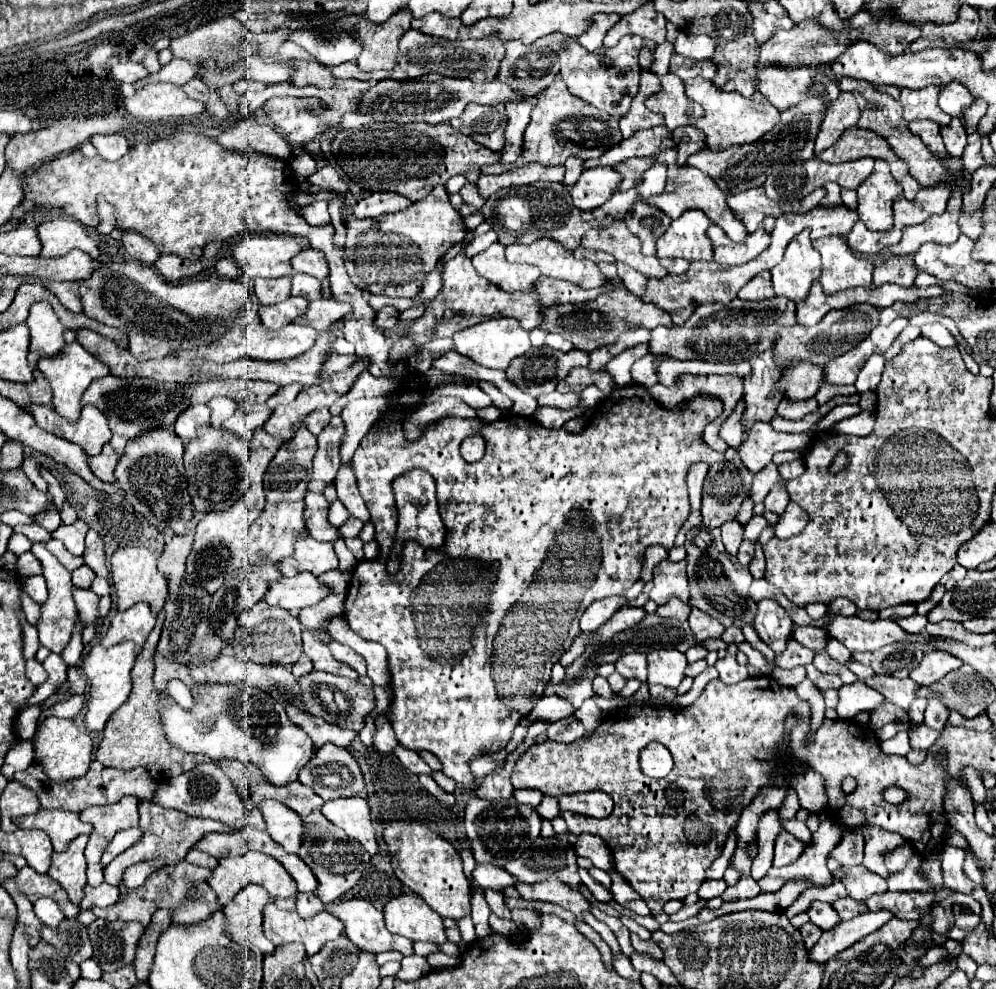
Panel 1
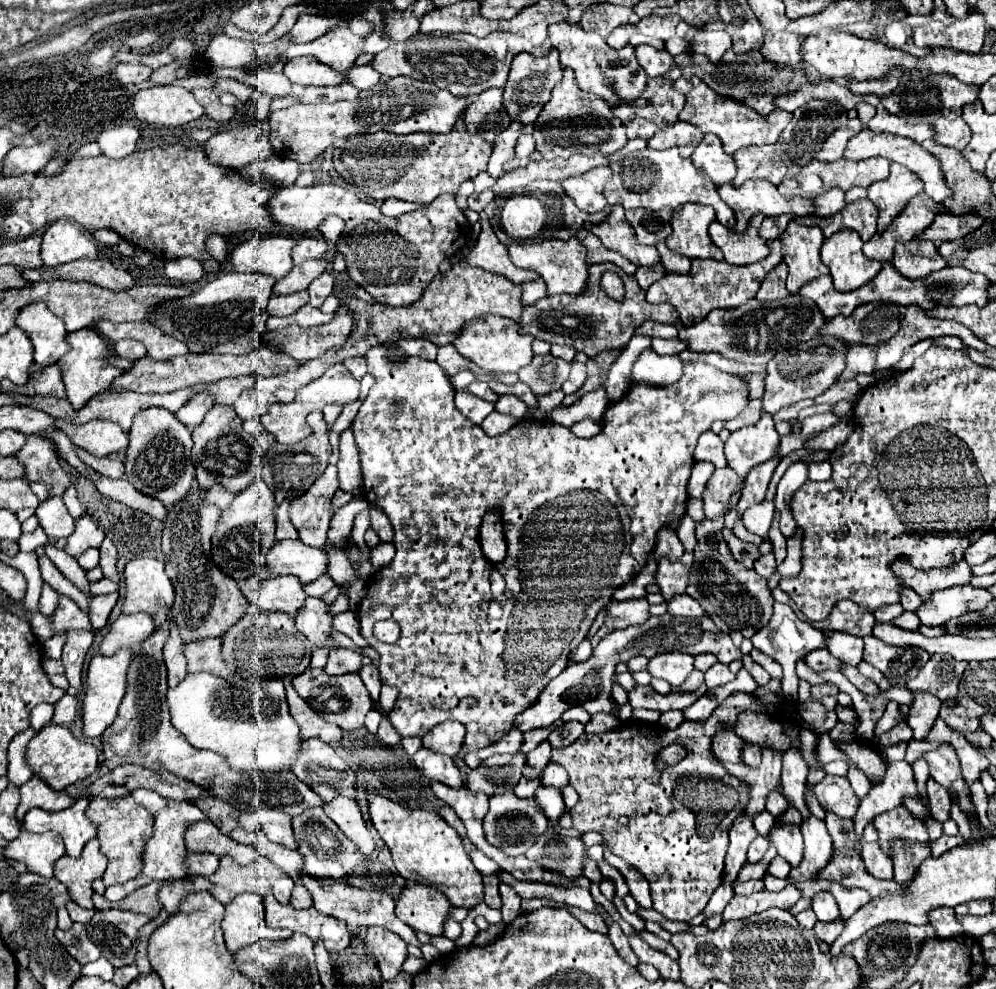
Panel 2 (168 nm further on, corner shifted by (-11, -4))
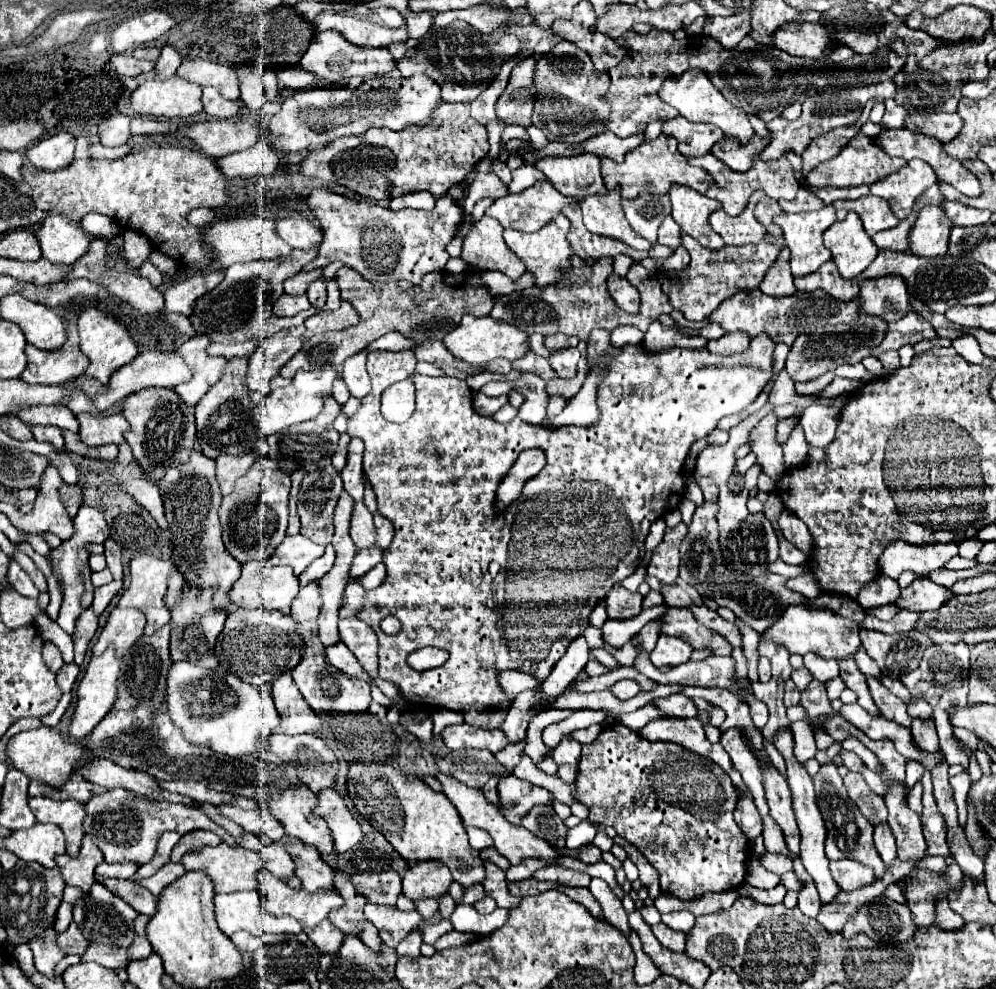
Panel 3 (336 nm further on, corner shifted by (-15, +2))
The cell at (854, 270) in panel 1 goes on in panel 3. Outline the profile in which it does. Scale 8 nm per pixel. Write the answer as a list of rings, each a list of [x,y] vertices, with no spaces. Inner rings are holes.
[[[849,212],[845,220],[827,228],[823,242],[825,248],[831,250],[833,262],[845,280],[859,276],[879,254],[879,248],[863,230],[863,224],[855,212]]]

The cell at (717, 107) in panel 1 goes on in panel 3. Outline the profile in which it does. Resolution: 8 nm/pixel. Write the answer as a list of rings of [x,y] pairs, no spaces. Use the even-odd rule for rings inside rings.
[[[691,68],[687,72],[683,72],[679,82],[667,80],[663,84],[659,96],[661,96],[663,102],[673,106],[687,120],[691,120],[691,122],[711,122],[711,124],[719,126],[725,132],[725,136],[739,138],[739,142],[747,142],[755,134],[755,130],[753,130],[751,122],[749,122],[749,116],[741,108],[737,108],[729,100],[725,100],[721,96],[721,92],[711,84],[709,76],[699,68]]]

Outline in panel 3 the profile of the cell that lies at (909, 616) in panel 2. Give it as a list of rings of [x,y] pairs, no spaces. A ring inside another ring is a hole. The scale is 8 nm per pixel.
[[[887,604],[887,606],[879,606],[879,608],[869,608],[867,612],[873,614],[873,616],[877,616],[879,620],[891,620],[891,618],[895,618],[901,610],[899,610],[899,606],[895,606],[895,604]]]

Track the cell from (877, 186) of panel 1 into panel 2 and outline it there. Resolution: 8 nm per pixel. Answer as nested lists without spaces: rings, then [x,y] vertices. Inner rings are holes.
[[[891,164],[891,174],[883,182],[875,182],[867,188],[871,202],[879,210],[877,228],[879,234],[885,232],[885,228],[891,224],[891,220],[905,208],[911,196],[917,196],[923,190],[923,182],[915,172],[911,172],[905,166]]]

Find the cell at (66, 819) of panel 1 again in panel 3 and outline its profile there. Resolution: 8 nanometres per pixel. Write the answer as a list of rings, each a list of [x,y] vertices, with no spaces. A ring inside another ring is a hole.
[[[29,798],[29,808],[33,810],[37,822],[57,824],[67,840],[67,854],[79,856],[81,840],[83,840],[83,818],[85,806],[75,800],[55,802],[51,798]]]

